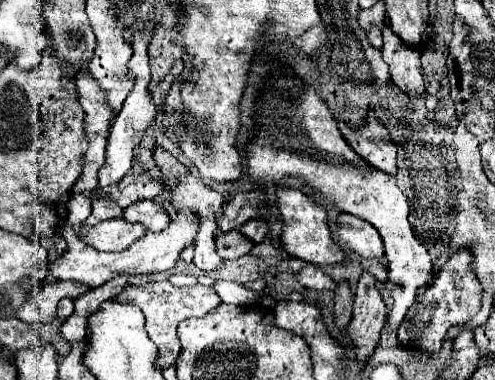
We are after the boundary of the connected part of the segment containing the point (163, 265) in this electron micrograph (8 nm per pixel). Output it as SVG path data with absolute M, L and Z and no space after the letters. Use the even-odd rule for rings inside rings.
M182 208L178 210L172 218L170 224L162 230L162 232L150 232L144 238L136 240L130 248L126 248L124 252L98 252L96 248L88 246L80 236L78 230L66 222L62 228L62 236L68 244L68 248L64 250L62 258L50 262L50 270L48 270L48 278L44 284L48 282L64 282L64 280L74 280L80 284L86 284L90 288L96 288L116 276L138 276L138 274L154 274L154 272L166 272L170 268L174 268L176 260L180 258L180 252L186 246L192 246L196 240L200 228L200 218L198 212L194 212L192 208Z

